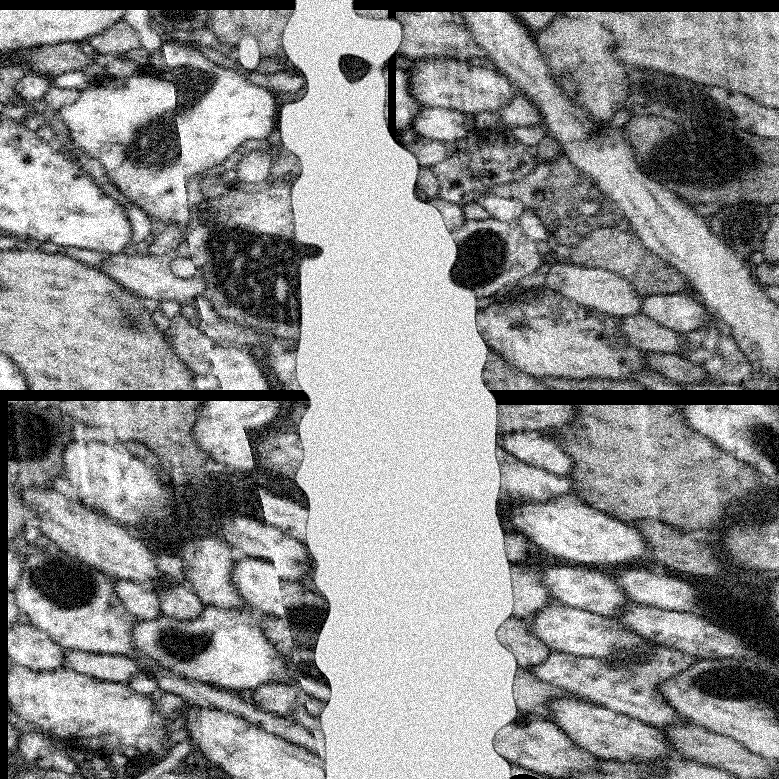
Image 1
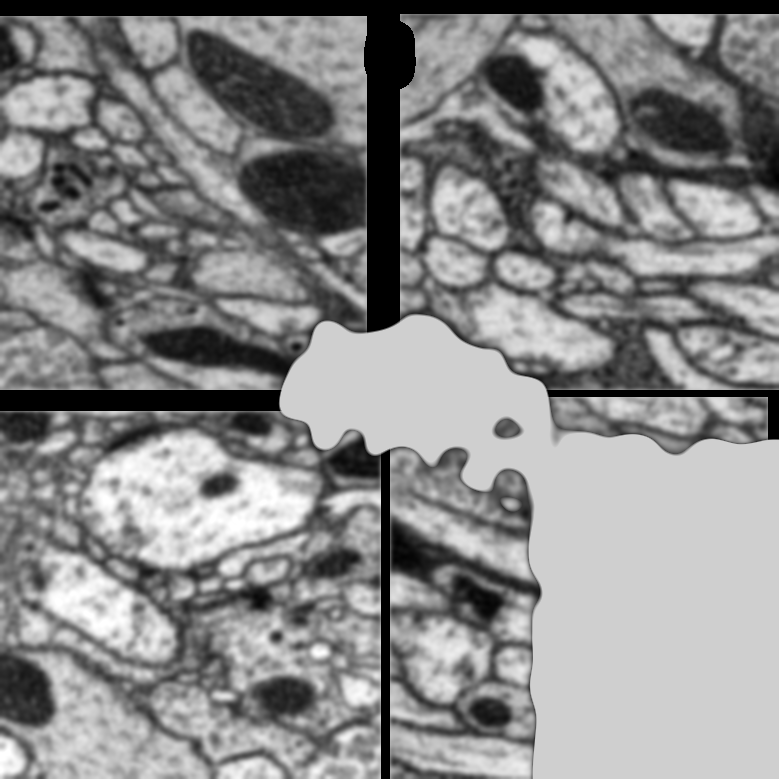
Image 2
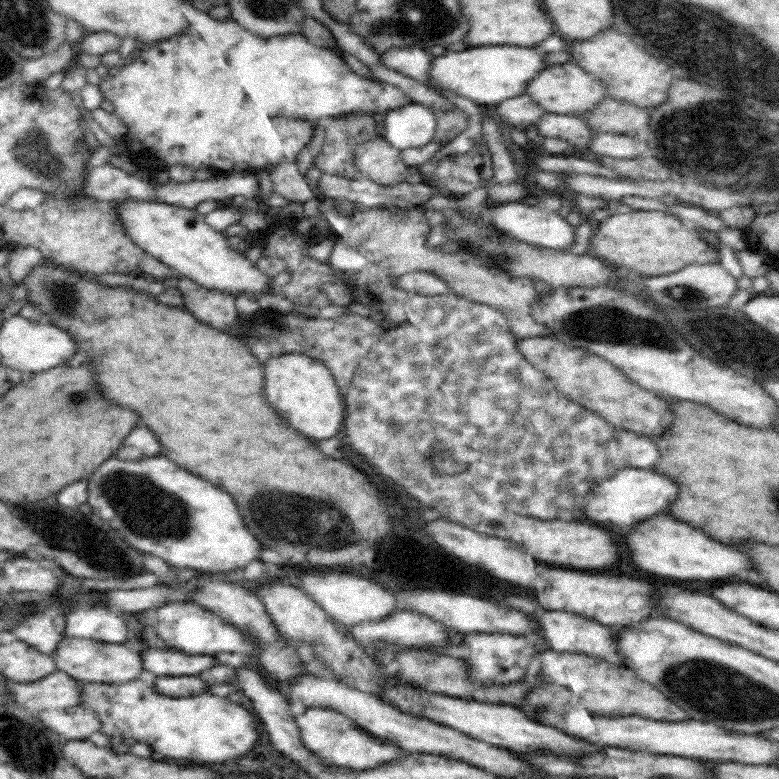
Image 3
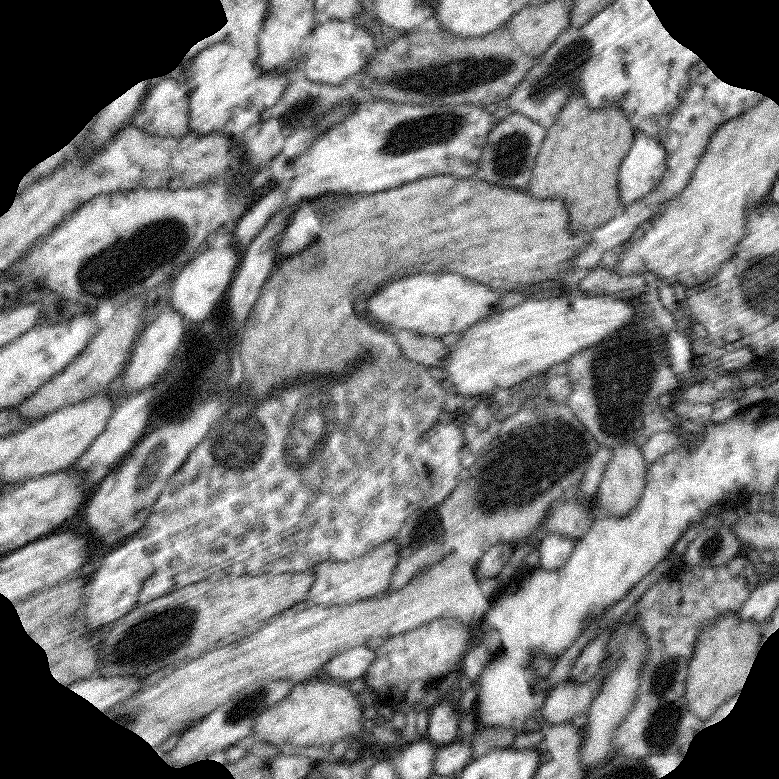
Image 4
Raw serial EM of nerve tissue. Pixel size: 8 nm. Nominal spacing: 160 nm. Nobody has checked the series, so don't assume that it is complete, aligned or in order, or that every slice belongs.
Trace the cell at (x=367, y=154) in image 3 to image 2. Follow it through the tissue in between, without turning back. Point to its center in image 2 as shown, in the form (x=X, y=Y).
(x=367, y=600)

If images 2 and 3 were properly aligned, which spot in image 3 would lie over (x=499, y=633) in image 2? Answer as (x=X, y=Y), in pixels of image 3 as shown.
(x=529, y=635)

